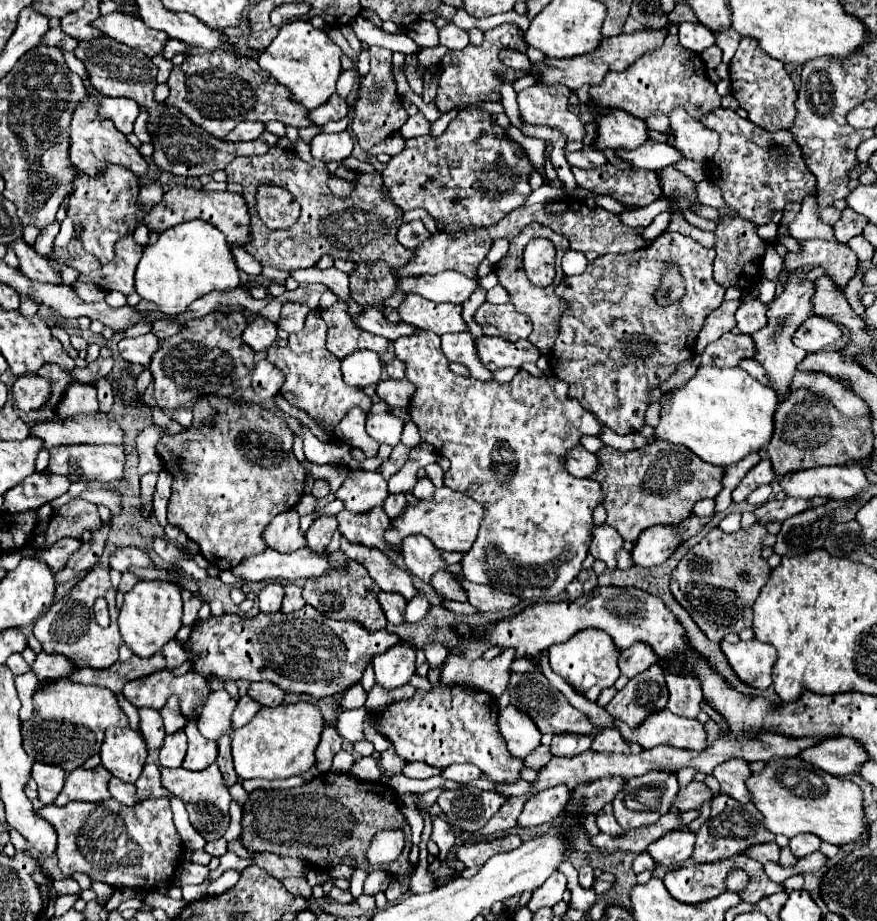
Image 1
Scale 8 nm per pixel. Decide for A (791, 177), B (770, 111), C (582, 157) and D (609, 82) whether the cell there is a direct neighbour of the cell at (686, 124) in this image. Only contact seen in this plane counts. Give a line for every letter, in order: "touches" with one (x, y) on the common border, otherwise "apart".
A: touches (715, 132)
B: apart
C: apart
D: touches (685, 110)

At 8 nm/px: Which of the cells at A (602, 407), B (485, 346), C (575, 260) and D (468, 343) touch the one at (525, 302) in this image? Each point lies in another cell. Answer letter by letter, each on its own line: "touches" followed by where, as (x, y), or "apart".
A: touches (560, 316)
B: touches (535, 346)
C: touches (560, 262)
D: apart

